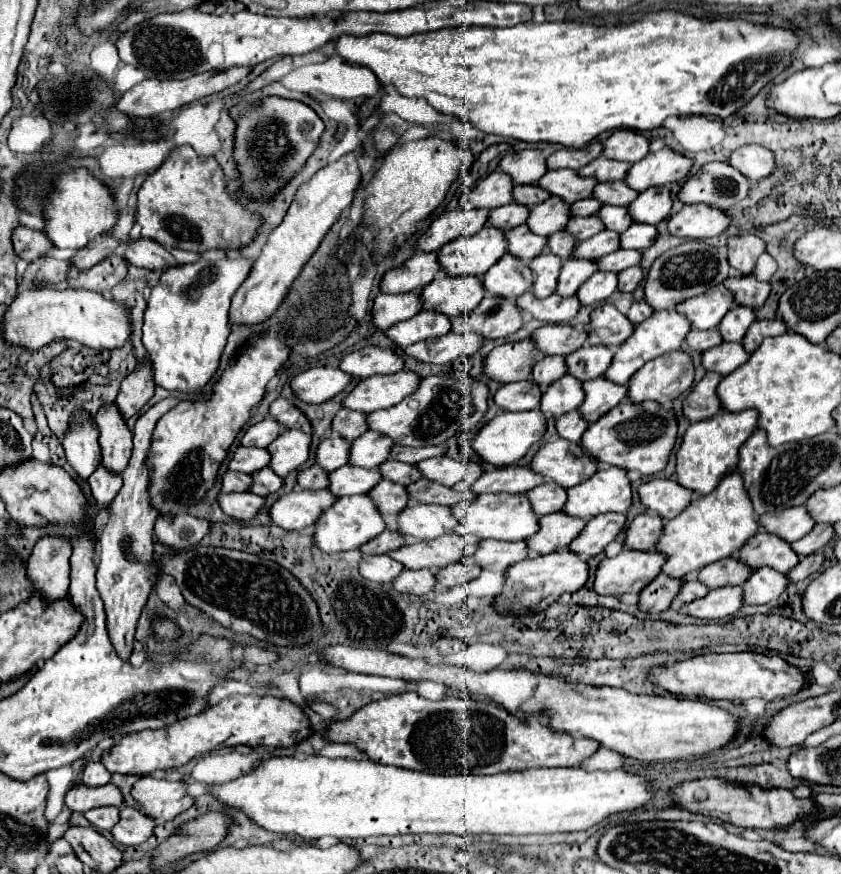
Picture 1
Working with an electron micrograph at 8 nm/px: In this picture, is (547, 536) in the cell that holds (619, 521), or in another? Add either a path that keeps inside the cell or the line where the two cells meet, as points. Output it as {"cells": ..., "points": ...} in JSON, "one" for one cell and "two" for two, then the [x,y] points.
{"cells":"two","points":[[569,549],[570,543],[572,543],[572,541],[576,539],[576,537],[581,533],[581,530],[584,530],[584,527],[587,525],[587,520]]}

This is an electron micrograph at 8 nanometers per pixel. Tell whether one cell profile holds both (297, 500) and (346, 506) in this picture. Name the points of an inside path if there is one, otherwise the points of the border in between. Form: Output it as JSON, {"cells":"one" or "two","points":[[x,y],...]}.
{"cells":"two","points":[[316,521],[317,518],[321,517],[321,514],[324,513],[325,510],[329,509],[329,506],[336,504],[337,498]]}

